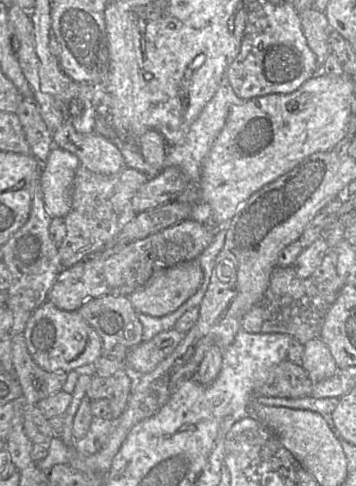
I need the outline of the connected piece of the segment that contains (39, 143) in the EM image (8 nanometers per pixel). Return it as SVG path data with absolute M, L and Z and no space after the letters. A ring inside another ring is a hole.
M24 98L16 114L23 127L32 155L42 164L53 146L53 133L48 129L34 100Z

